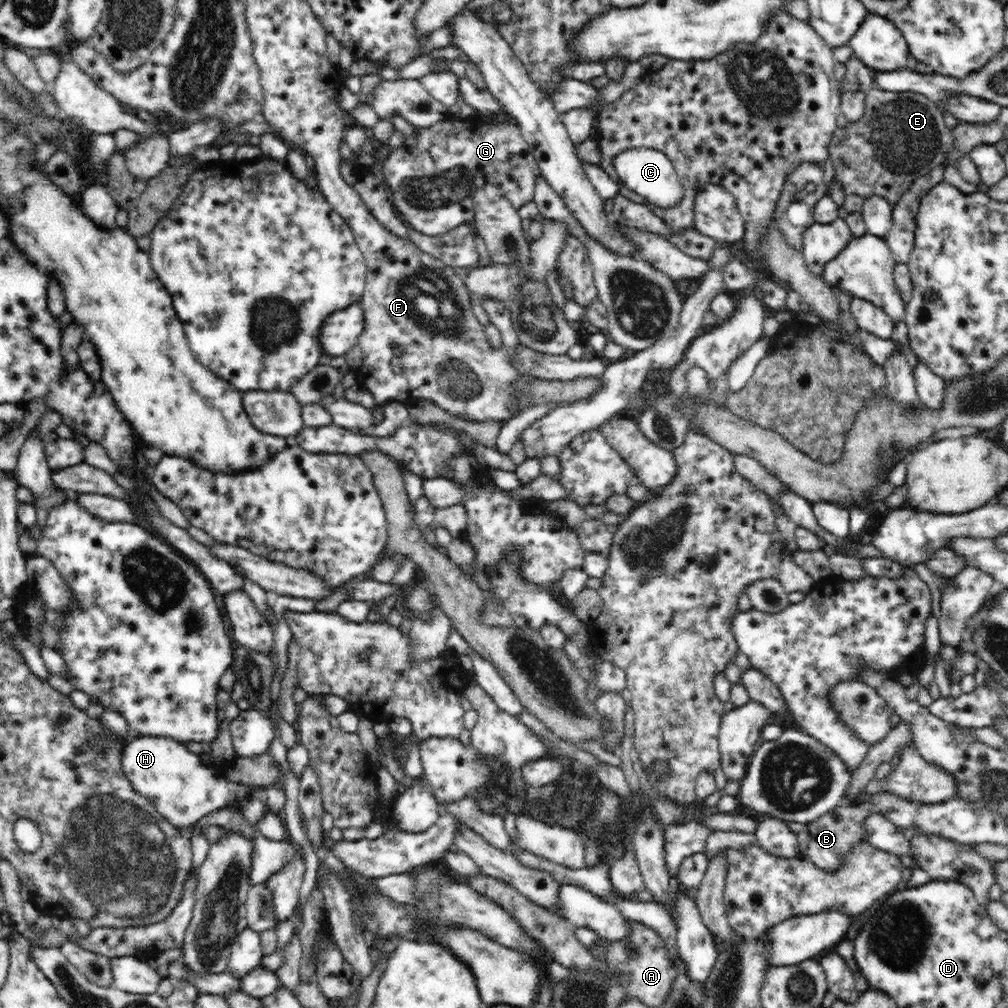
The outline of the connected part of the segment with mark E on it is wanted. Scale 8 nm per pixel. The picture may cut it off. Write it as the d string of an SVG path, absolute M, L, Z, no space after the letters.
M873 88L866 92L865 110L862 119L846 128L838 128L829 142L829 152L835 168L834 180L842 181L845 195L858 194L865 199L876 195L886 199L893 205L914 184L918 178L926 176L936 166L948 162L948 152L954 144L953 130L946 127L943 112L917 92L888 92Z

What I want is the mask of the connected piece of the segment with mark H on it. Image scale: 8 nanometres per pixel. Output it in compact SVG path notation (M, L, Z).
M140 735L128 738L121 752L121 767L126 778L132 783L139 795L146 797L156 810L176 828L188 828L205 814L225 808L232 802L254 795L256 790L251 785L230 782L219 771L202 763L201 757L187 749L177 740L166 736Z

